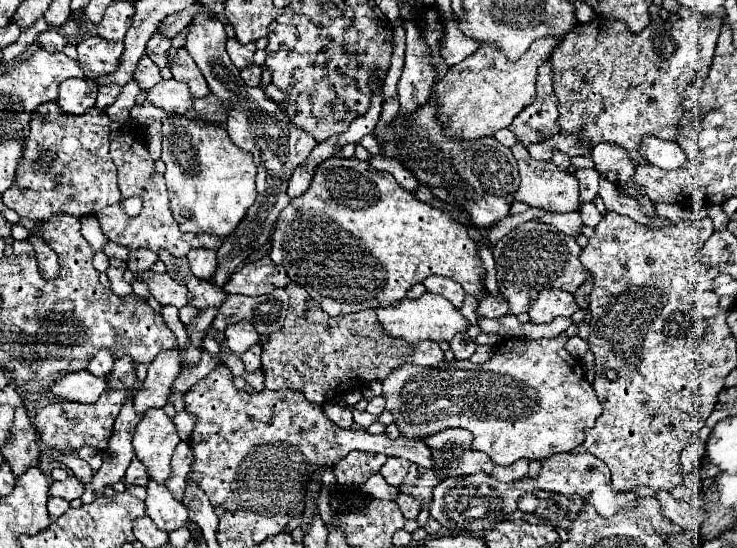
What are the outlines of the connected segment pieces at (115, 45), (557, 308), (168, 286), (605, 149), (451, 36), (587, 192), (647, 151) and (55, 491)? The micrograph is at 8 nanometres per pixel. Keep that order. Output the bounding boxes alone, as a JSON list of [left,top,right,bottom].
[[78,36,122,80],[530,290,580,324],[142,270,186,308],[592,144,634,186],[440,20,478,66],[576,170,600,202],[638,136,686,170],[50,476,84,502]]

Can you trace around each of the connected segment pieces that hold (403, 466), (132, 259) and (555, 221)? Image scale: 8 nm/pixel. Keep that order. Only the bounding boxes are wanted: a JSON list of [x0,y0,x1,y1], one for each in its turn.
[[380,456,410,488],[128,248,157,272],[540,212,582,236]]

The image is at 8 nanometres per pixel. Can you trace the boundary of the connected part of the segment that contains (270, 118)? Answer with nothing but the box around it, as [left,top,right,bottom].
[184,8,318,290]

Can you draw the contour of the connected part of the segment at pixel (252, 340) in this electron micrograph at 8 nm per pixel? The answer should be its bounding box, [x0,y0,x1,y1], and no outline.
[224,322,260,354]

